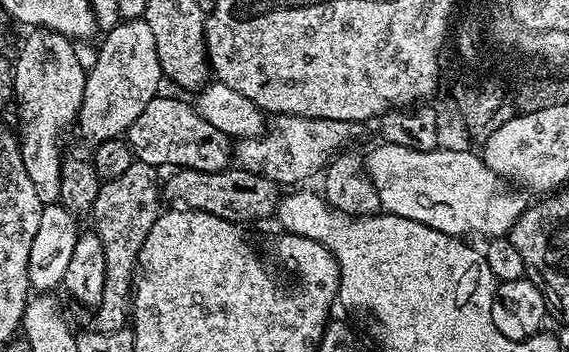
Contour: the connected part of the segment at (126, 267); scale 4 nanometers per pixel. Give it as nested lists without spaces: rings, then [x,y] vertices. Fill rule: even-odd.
[[[134,160],[119,178],[103,181],[91,208],[93,229],[102,242],[106,261],[102,302],[95,311],[93,329],[100,333],[116,333],[127,327],[131,313],[131,293],[135,270],[139,265],[142,242],[146,240],[162,211],[162,192],[158,170],[152,164]]]

